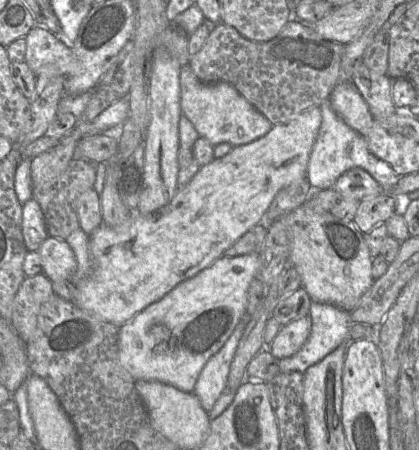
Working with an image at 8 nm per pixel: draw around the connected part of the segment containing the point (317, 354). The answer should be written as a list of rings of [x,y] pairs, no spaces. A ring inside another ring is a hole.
[[[312,301],[310,317],[312,328],[306,343],[293,356],[279,359],[281,372],[299,371],[305,373],[309,367],[321,361],[338,346],[348,340],[352,340],[349,334],[350,327],[353,324],[350,317],[350,311],[346,311],[333,304]]]

